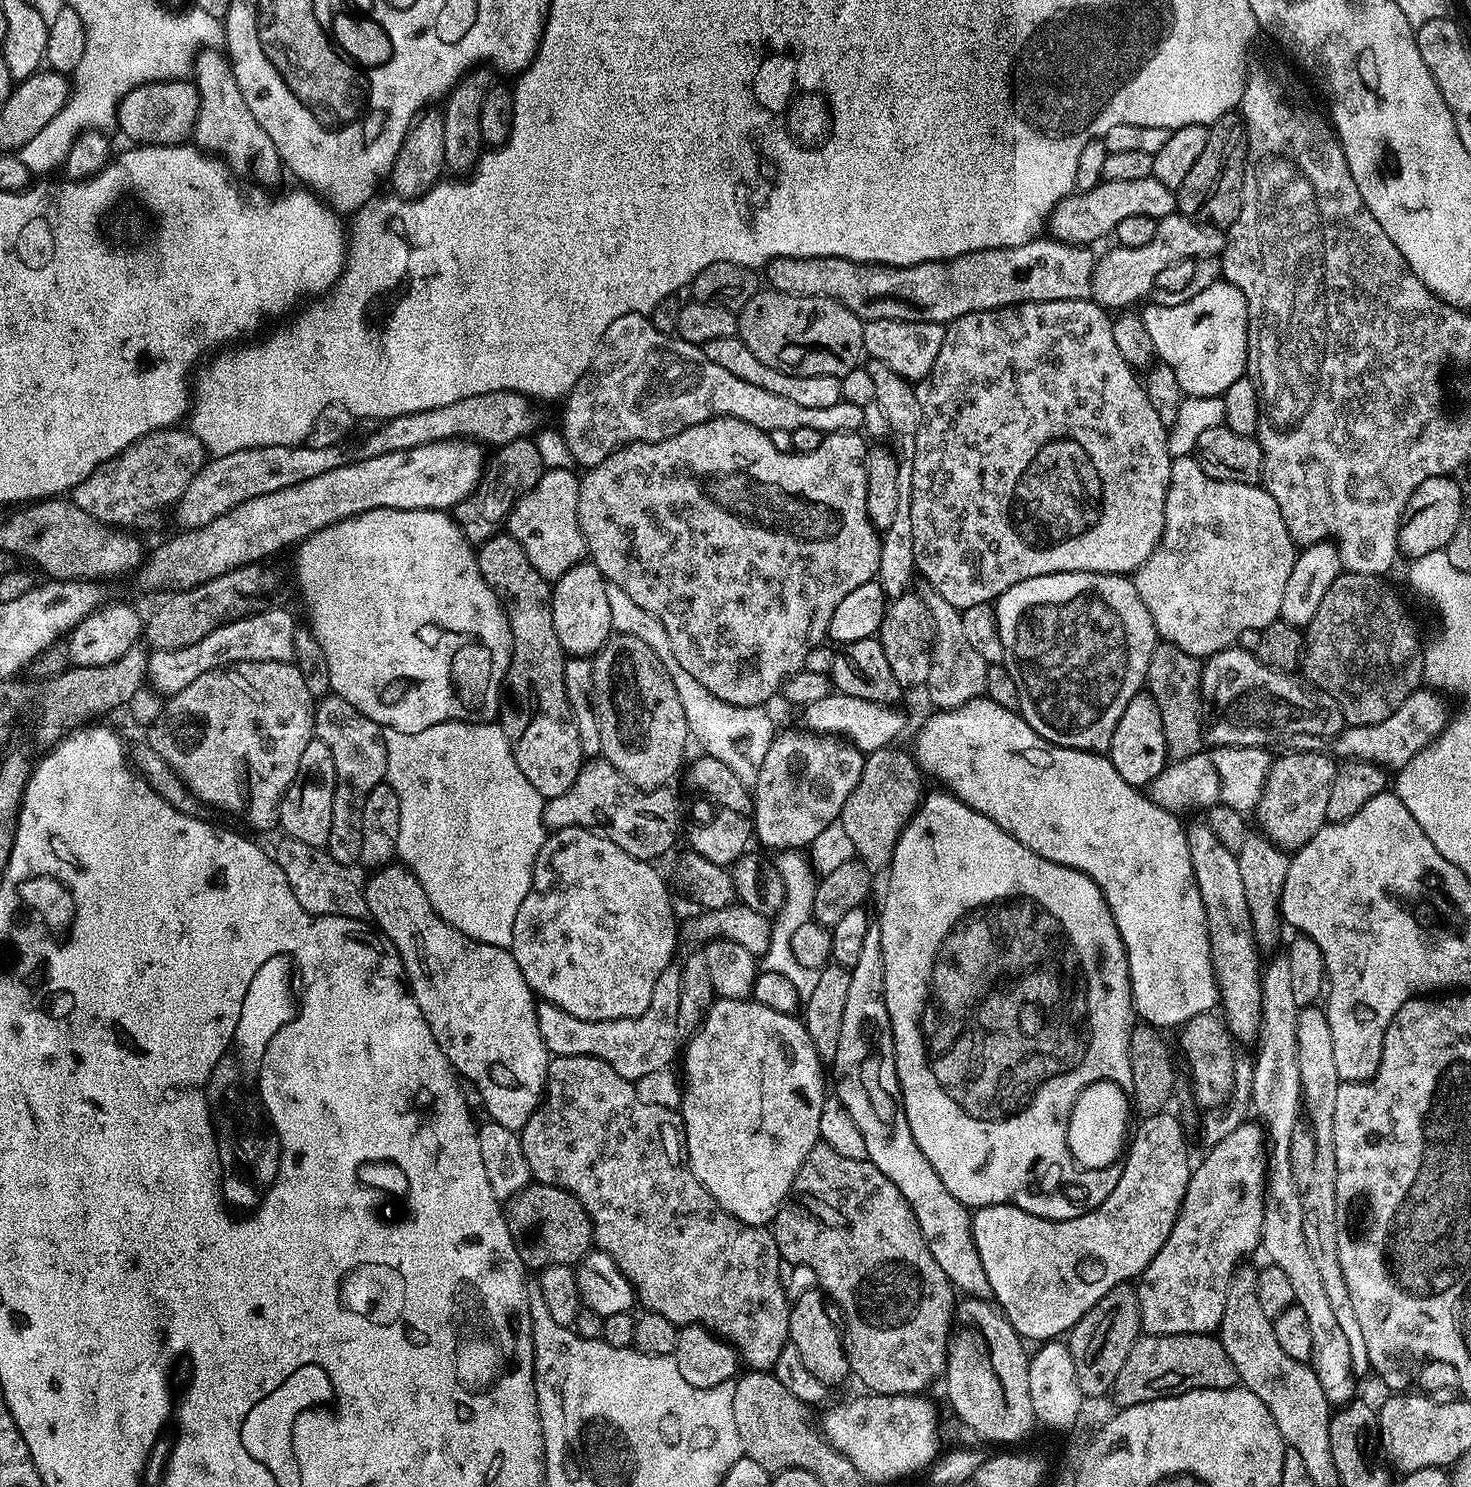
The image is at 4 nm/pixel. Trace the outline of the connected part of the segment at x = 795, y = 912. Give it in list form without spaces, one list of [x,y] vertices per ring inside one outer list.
[[[793,850],[779,853],[775,857],[774,863],[777,870],[780,871],[780,877],[786,890],[786,899],[784,909],[777,912],[774,917],[770,946],[768,953],[762,958],[762,964],[767,971],[783,974],[785,978],[790,978],[790,982],[794,982],[794,986],[798,990],[801,1001],[805,1001],[810,998],[810,993],[814,990],[817,972],[806,970],[806,966],[798,966],[798,962],[794,959],[794,950],[790,950],[790,937],[794,935],[794,930],[798,930],[798,926],[802,926],[802,922],[812,919],[812,907],[818,880],[809,857],[803,851]]]

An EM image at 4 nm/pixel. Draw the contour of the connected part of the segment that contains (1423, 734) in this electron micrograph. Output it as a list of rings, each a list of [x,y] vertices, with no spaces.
[[[1419,688],[1406,698],[1399,708],[1393,714],[1390,714],[1386,720],[1374,725],[1356,725],[1343,727],[1343,731],[1338,735],[1333,735],[1329,751],[1333,757],[1340,760],[1355,759],[1362,761],[1370,761],[1380,767],[1391,771],[1398,771],[1405,766],[1414,756],[1425,748],[1433,739],[1437,738],[1441,731],[1445,729],[1450,721],[1450,713],[1448,714],[1448,706],[1441,697],[1441,693],[1430,688]]]

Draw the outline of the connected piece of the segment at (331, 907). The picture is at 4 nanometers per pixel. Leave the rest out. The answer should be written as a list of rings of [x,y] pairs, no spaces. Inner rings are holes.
[[[291,838],[281,841],[274,851],[274,859],[282,874],[286,874],[286,882],[290,882],[290,890],[294,890],[294,898],[298,898],[302,910],[311,916],[341,916],[351,920],[364,920],[368,916],[364,889],[359,883],[356,885],[345,865],[334,862],[324,848],[306,846],[306,842]]]

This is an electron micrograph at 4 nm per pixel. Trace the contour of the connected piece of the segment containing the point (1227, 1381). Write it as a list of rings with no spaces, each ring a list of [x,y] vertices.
[[[1178,1334],[1177,1336],[1141,1335],[1134,1342],[1111,1390],[1120,1408],[1129,1408],[1160,1396],[1177,1396],[1192,1388],[1235,1388],[1238,1377],[1230,1354],[1215,1335]]]

